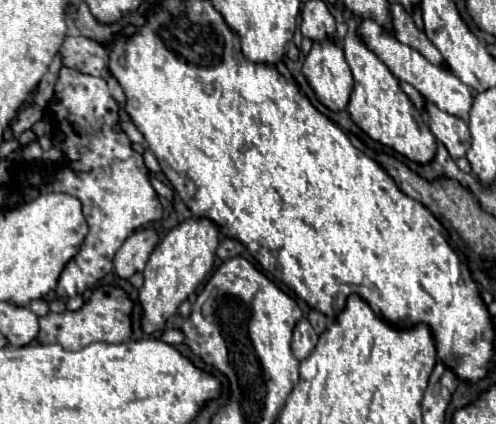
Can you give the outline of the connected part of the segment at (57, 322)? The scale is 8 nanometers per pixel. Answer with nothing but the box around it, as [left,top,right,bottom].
[40,286,132,350]

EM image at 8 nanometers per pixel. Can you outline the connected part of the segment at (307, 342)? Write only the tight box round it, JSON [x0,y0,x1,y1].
[292,318,318,360]

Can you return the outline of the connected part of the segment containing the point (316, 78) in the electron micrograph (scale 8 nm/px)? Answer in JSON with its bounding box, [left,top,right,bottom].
[302,42,354,112]

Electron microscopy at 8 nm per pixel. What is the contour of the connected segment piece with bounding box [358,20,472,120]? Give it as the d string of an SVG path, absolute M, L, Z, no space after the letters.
M362 20L362 24L358 26L358 36L390 68L390 72L396 78L400 78L402 82L412 84L426 100L434 102L440 110L444 110L448 114L454 114L454 116L460 116L462 120L468 120L468 112L470 112L470 106L472 106L472 92L452 72L430 64L420 52L416 52L414 48L398 42L392 34L386 34L384 28L380 28L374 20Z

